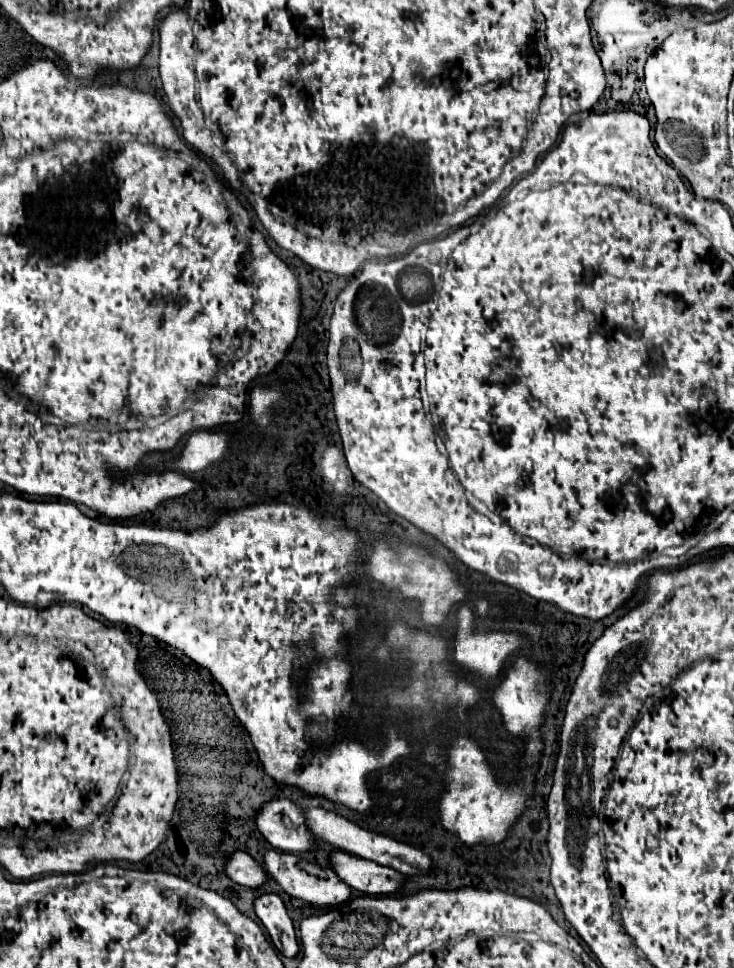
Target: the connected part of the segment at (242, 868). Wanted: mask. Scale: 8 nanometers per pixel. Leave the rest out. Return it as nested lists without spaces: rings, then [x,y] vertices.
[[[234,852],[226,860],[226,874],[240,886],[260,888],[266,884],[266,872],[246,852]]]

